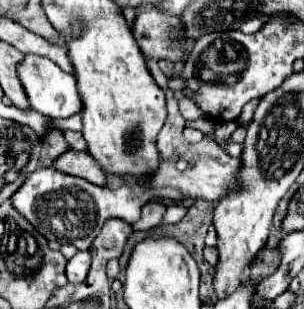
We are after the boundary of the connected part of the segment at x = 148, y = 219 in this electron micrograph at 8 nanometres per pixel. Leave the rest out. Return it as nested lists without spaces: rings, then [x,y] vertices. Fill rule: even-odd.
[[[147,202],[147,204],[143,206],[143,216],[141,216],[141,220],[137,220],[137,222],[133,224],[133,228],[135,228],[135,230],[149,230],[149,228],[157,226],[157,224],[163,220],[165,210],[167,210],[165,204]]]

